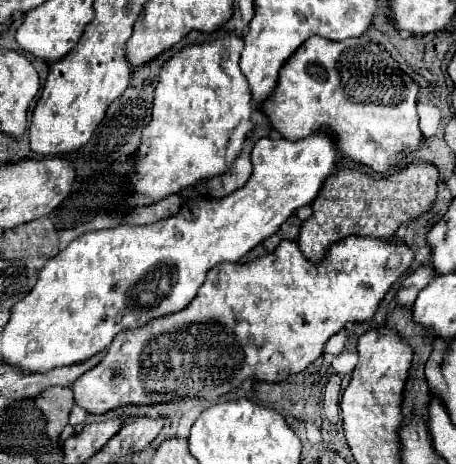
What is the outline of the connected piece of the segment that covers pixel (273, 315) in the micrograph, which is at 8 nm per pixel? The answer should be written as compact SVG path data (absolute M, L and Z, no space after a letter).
M350 236L334 244L320 264L310 264L298 244L288 240L280 242L274 254L260 256L248 264L222 262L208 272L196 298L184 310L154 318L150 324L136 328L136 332L122 332L122 336L116 336L100 364L84 372L72 384L74 400L90 414L106 414L120 406L166 404L178 398L202 398L212 402L244 380L282 382L320 358L328 338L340 332L346 322L370 320L384 294L402 272L408 270L410 262L412 250L406 244L362 236Z

